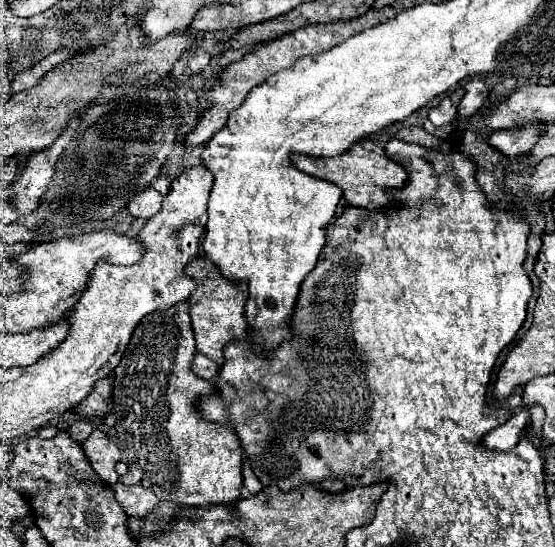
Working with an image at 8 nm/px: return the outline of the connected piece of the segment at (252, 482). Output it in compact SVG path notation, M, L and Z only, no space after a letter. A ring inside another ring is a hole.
M245 459L245 463L243 463L243 485L245 485L245 489L251 493L251 495L257 495L261 489L263 489L263 483L255 477L255 473L251 471L251 467L249 467L249 461Z

